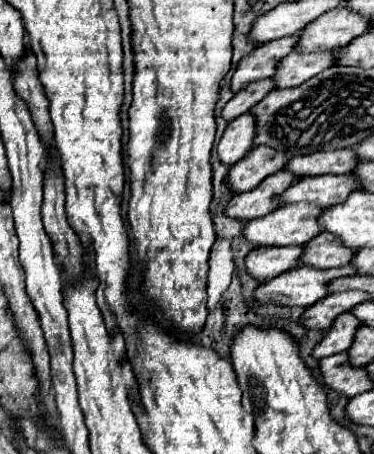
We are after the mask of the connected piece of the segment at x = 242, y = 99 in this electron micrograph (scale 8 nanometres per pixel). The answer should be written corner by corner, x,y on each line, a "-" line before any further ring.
263,79
263,81
255,81
249,83
245,89
241,89
239,93
235,93
235,97
225,105
223,109
223,117
227,121
245,115
251,111
251,107
255,107
269,91
275,89
275,81
273,79

